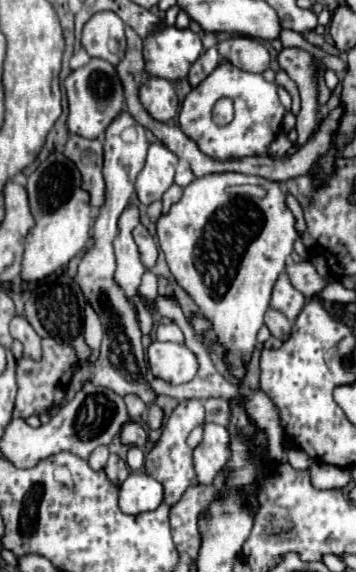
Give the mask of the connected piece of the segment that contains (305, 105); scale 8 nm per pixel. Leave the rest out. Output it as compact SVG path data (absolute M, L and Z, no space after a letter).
M283 48L277 56L279 66L289 74L289 78L299 86L301 92L301 112L297 114L295 130L299 134L297 146L303 146L317 126L317 80L319 68L315 58L301 48Z

